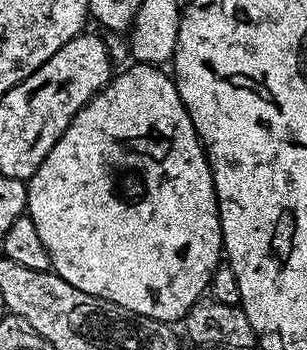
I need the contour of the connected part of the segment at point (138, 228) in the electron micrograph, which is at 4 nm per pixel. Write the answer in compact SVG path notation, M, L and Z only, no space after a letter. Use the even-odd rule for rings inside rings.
M133 63L131 65L130 69L123 70L118 77L116 74L105 88L100 89L74 115L71 123L63 131L63 135L55 143L55 147L47 151L47 159L39 163L35 175L31 175L27 182L27 215L35 223L35 231L39 231L39 239L43 239L43 247L47 247L52 272L67 279L71 287L79 287L79 291L87 291L87 295L95 295L99 299L119 303L119 307L127 307L127 311L135 311L135 315L147 315L151 319L177 323L184 318L195 302L206 296L209 281L213 278L218 265L222 264L223 246L219 207L209 160L205 157L205 149L191 123L191 115L187 115L187 107L183 107L183 99L177 90L176 80L156 64Z

